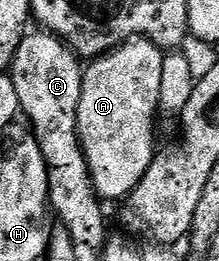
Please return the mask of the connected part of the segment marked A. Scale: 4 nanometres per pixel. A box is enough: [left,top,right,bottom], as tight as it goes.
[77,38,164,201]

